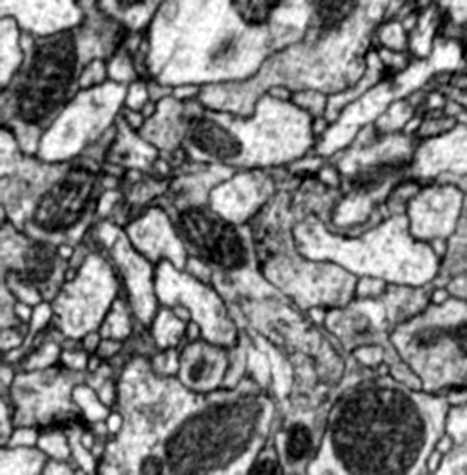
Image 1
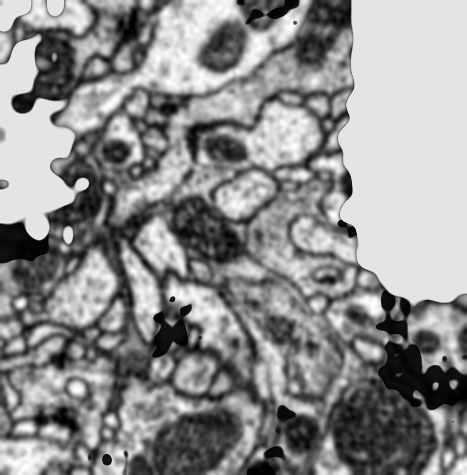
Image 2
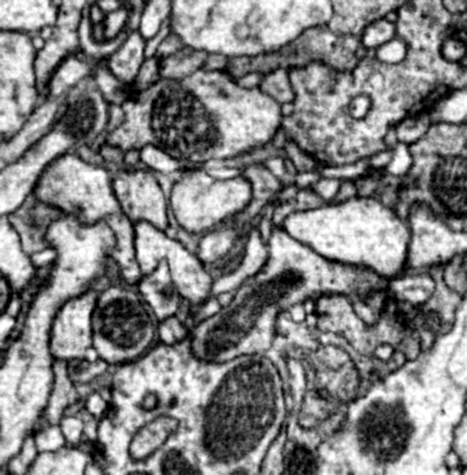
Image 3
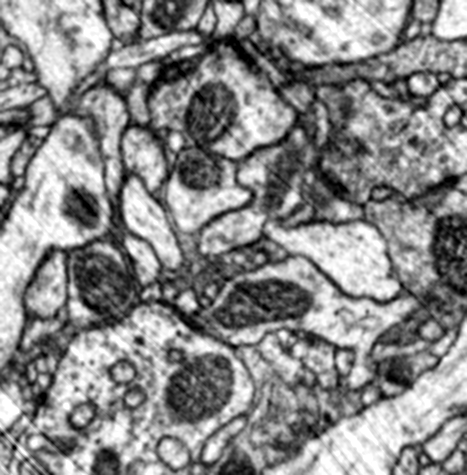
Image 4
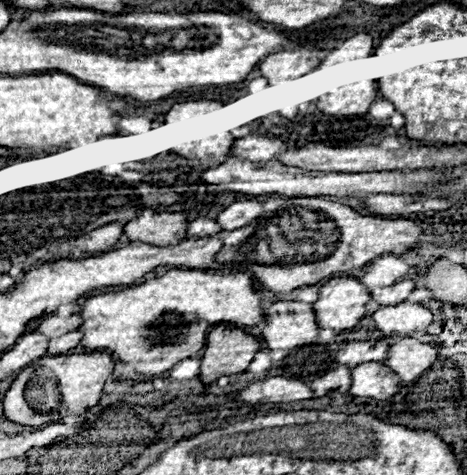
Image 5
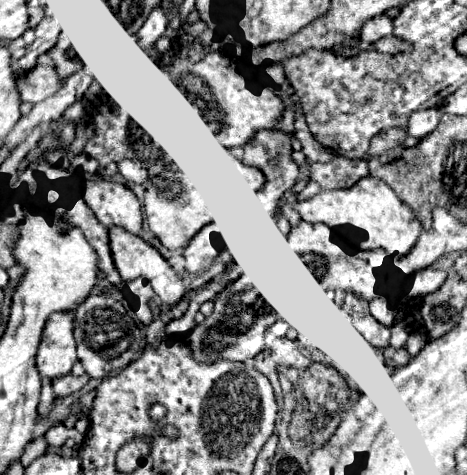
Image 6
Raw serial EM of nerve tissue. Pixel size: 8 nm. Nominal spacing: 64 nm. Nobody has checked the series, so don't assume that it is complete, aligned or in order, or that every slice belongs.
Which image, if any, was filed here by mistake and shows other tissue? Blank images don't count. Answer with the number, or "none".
5

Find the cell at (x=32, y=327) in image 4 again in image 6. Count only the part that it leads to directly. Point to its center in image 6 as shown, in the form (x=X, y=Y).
(x=65, y=387)

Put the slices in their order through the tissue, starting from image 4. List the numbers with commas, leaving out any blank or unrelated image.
4, 6, 3, 1, 2

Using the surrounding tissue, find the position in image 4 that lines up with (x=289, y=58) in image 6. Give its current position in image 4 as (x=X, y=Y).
(x=331, y=89)

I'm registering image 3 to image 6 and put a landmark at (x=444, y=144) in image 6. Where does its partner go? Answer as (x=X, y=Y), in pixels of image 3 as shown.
(x=429, y=155)

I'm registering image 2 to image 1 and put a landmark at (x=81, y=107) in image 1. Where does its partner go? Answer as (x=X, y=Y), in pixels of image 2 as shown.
(x=80, y=103)

